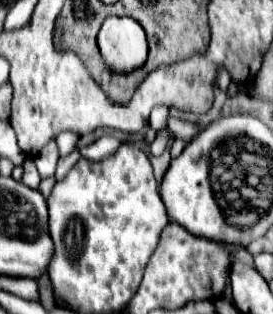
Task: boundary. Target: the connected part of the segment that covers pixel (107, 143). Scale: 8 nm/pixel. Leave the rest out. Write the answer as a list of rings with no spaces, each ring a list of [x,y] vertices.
[[[101,137],[95,143],[83,147],[81,149],[81,155],[87,157],[87,159],[91,159],[91,161],[101,161],[101,159],[117,153],[119,147],[121,147],[121,141],[119,139],[115,139],[115,137]]]

